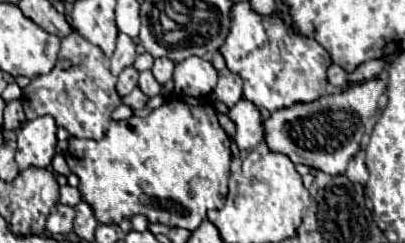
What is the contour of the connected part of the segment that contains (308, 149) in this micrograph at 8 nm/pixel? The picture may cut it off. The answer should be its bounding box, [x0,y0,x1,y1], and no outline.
[262,79,386,175]

